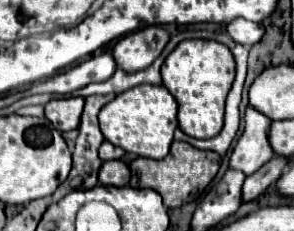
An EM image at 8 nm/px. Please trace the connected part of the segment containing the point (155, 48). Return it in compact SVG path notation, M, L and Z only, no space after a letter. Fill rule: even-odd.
M145 26L143 30L123 36L115 48L113 58L119 68L127 72L145 70L167 46L169 32L161 26Z

